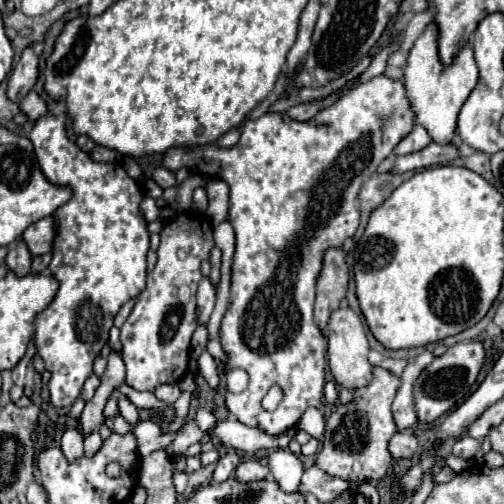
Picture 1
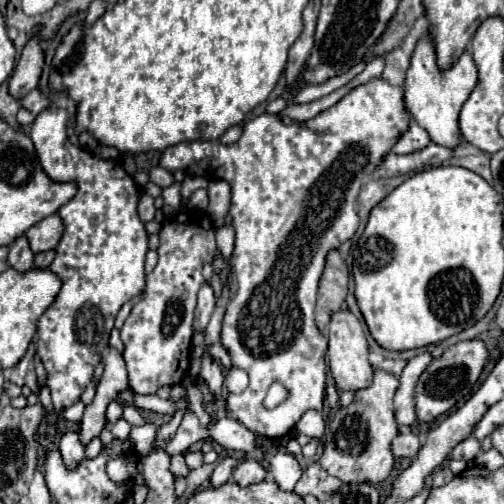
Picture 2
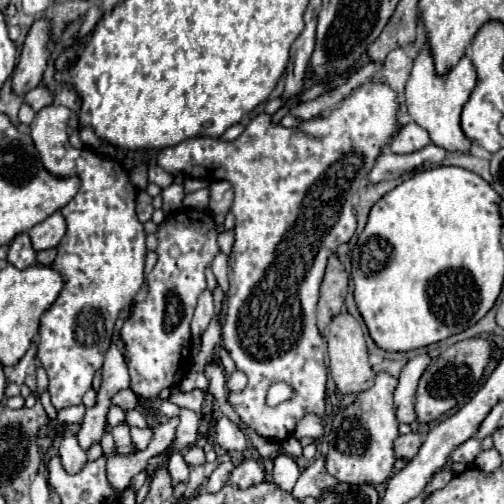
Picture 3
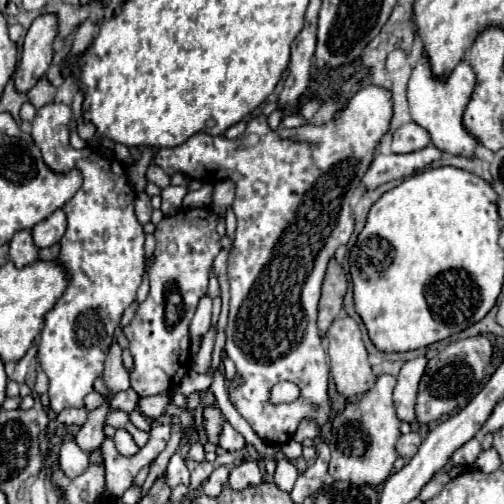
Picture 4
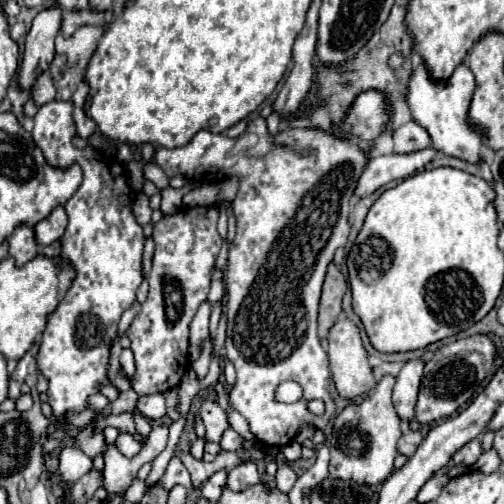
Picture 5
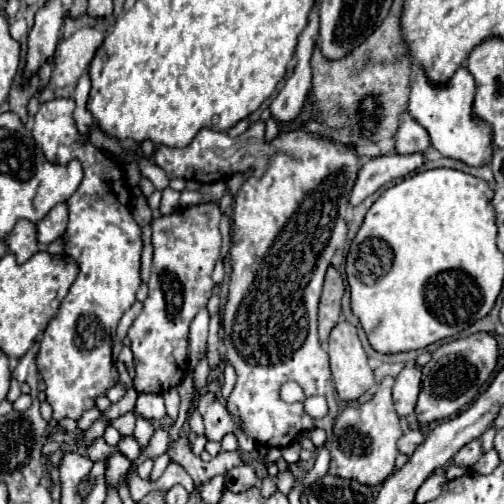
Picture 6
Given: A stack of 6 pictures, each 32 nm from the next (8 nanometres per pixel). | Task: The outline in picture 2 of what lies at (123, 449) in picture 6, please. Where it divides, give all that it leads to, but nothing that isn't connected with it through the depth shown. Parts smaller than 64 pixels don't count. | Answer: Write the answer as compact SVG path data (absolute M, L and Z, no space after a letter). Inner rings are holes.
M123 418L119 419L111 428L113 436L121 441L129 439L130 430L130 424L128 424L128 422L126 422Z

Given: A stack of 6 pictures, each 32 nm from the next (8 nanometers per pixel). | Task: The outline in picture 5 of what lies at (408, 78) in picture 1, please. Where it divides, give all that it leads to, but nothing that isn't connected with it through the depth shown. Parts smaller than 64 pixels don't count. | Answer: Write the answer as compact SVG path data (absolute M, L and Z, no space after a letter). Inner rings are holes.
M422 62L412 72L412 78L408 82L408 96L406 96L412 118L422 128L428 130L432 138L432 146L442 154L464 158L468 162L478 162L480 160L478 152L484 146L484 138L480 136L480 132L470 128L466 122L466 112L468 112L468 104L472 100L474 88L476 88L474 74L466 64L460 64L448 80L432 80L426 64Z

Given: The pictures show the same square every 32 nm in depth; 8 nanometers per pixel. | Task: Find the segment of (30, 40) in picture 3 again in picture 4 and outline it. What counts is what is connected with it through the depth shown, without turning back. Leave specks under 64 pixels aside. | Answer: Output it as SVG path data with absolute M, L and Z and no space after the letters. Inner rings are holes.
M50 14L38 16L24 38L22 58L14 74L16 92L26 94L44 76L52 60L54 38L56 38L56 16Z

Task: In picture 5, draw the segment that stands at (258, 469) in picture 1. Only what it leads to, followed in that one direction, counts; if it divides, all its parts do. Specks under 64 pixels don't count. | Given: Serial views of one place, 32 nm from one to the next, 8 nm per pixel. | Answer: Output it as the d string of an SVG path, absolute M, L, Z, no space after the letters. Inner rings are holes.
M252 460L242 462L228 472L228 488L232 488L234 492L240 492L254 484L260 484L260 474L258 474L258 466Z

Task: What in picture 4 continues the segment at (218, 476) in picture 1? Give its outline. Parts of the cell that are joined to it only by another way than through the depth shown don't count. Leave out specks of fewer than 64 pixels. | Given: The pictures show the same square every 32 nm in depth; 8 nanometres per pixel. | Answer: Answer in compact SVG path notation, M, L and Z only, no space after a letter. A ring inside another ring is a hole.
M226 464L226 466L220 466L212 472L212 476L208 478L208 482L204 484L204 494L208 496L218 496L220 490L224 488L224 484L228 484L228 474L230 474L232 466Z

